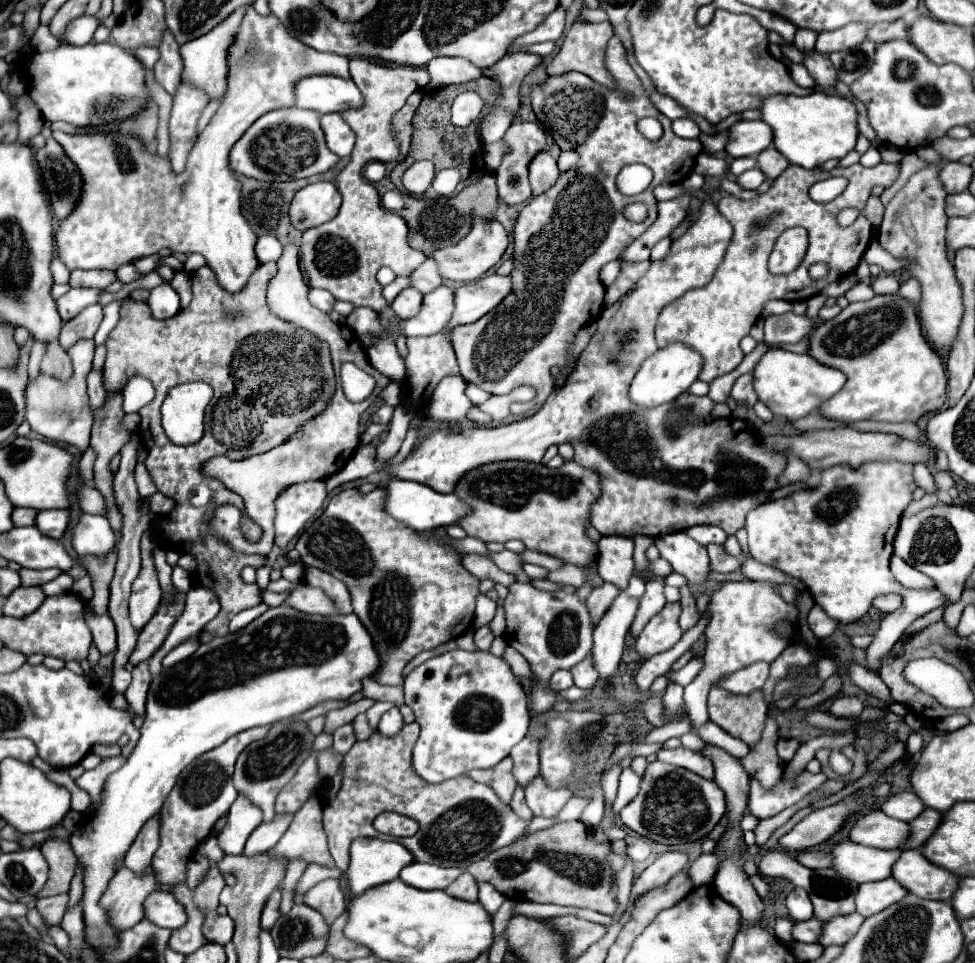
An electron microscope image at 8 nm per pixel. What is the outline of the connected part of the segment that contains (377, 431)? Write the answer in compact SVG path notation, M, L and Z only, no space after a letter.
M370 424L366 428L366 432L360 436L360 442L362 444L370 444L370 440L374 440L376 436L380 436L384 432L388 432L388 424Z

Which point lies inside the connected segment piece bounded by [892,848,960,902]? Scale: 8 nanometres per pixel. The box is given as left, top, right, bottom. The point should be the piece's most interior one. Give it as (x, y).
(920, 876)

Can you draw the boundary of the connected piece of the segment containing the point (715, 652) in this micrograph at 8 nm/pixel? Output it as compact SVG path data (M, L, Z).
M722 582L718 590L710 592L710 600L706 604L706 614L710 614L708 626L704 630L706 636L706 652L704 652L704 668L700 674L684 688L684 700L688 706L688 716L694 722L694 730L702 726L708 716L704 716L704 700L708 696L710 686L718 684L722 678L754 664L768 662L772 664L784 648L790 646L790 640L780 634L778 626L782 622L798 624L798 608L782 600L778 592L778 584L772 582Z

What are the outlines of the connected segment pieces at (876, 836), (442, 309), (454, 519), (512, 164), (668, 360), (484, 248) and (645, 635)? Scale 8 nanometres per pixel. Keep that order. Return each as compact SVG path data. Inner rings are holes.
M872 810L862 816L850 832L850 840L884 850L900 850L910 836L910 824L886 816L882 810Z
M446 286L424 296L422 312L414 320L400 320L404 336L434 336L446 328L454 314L454 292Z
M392 478L386 484L386 490L388 490L388 498L386 498L388 506L386 506L386 510L396 520L402 520L406 526L410 526L410 528L414 528L418 532L458 524L462 518L466 518L472 512L472 508L460 496L456 496L456 494L438 494L430 486L418 484L418 482L412 482L412 480Z
M518 122L512 124L506 134L504 140L512 146L512 152L504 156L498 174L498 180L522 180L522 188L530 188L528 182L528 164L532 162L532 158L536 154L540 154L542 150L546 150L547 134L541 124L534 122ZM510 170L518 170L516 176L500 176L500 172L510 172Z
M668 344L666 348L660 348L650 358L644 360L638 374L634 376L632 386L630 386L630 400L634 400L638 406L644 406L644 408L654 408L654 406L672 402L682 392L686 392L692 382L698 380L702 362L704 360L700 352L696 352L694 348L686 344Z
M474 220L474 226L464 240L460 240L458 244L454 244L450 248L442 248L442 250L434 252L432 258L438 260L438 266L440 266L440 272L444 278L454 280L454 282L474 282L500 262L506 248L508 248L508 232L500 222Z
M666 604L650 622L644 626L642 634L636 640L636 650L642 658L650 658L664 650L670 650L684 634L678 624L680 604Z

